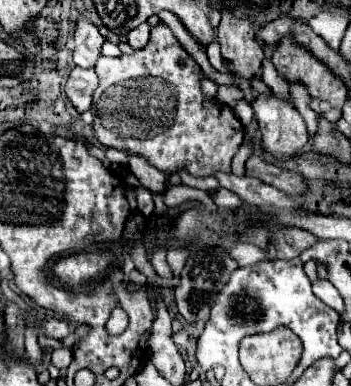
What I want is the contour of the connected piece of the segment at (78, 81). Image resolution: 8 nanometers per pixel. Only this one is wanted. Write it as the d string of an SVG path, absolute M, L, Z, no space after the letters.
M74 68L68 76L68 82L66 82L66 96L68 100L72 102L72 106L76 108L78 114L90 110L90 104L92 104L92 92L94 88L98 86L98 76L96 72L90 68L90 70L84 70L84 68Z

